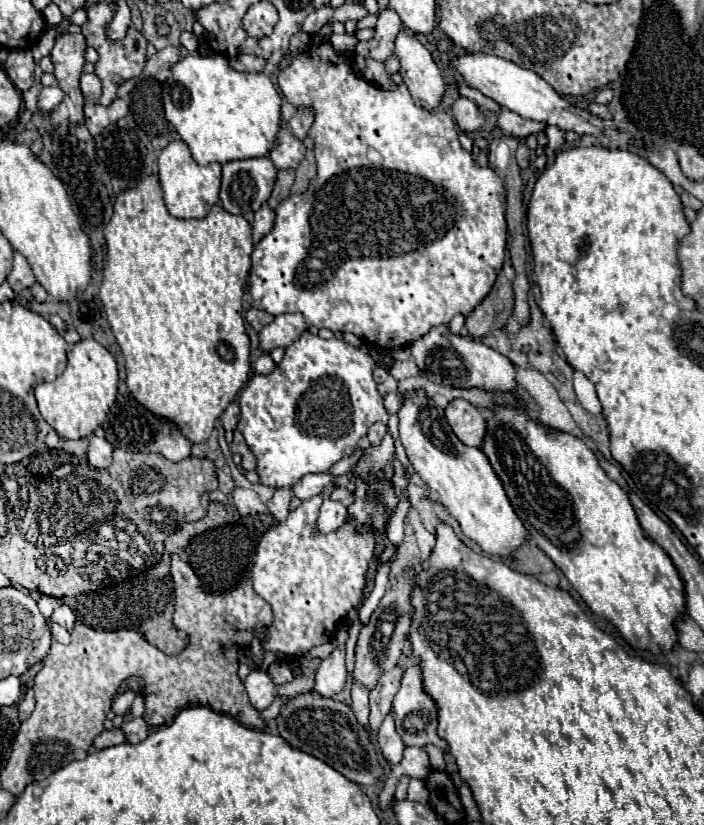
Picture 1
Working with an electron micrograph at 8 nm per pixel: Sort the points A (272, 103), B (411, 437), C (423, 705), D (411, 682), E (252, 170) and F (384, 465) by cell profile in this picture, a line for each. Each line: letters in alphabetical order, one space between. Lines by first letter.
A
B
C D
E
F

